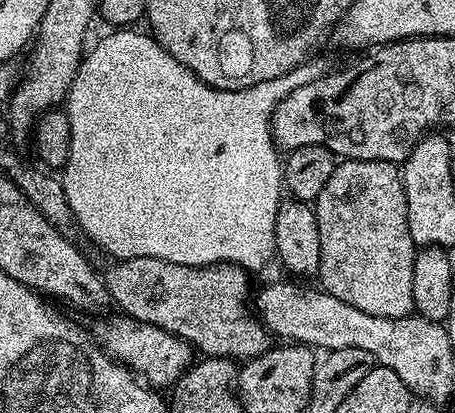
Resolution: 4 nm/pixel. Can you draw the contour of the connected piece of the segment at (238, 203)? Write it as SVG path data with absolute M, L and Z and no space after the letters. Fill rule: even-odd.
M116 29L116 30L113 30L113 31L112 31L112 32L111 32L111 33L112 33L112 34L113 34L113 35L108 35L108 36L106 36L106 37L105 37L105 39L100 39L100 40L98 40L98 41L97 41L97 43L96 43L96 44L94 44L94 45L93 45L93 47L92 47L92 44L91 44L91 47L90 47L90 50L89 50L89 51L88 51L88 52L87 52L87 54L85 54L85 56L84 56L84 58L83 58L83 59L81 59L81 60L80 60L80 68L79 68L79 69L78 69L78 73L77 73L77 74L76 74L76 76L75 76L75 77L74 77L74 81L73 81L73 82L72 82L72 84L71 84L71 85L70 85L70 89L69 89L69 90L68 90L68 97L67 97L67 100L66 100L66 112L67 112L67 114L68 114L68 119L69 119L69 123L70 123L70 141L69 141L69 157L68 157L68 159L67 159L67 161L66 161L66 162L65 162L65 163L64 163L64 166L63 166L63 168L62 168L62 182L63 182L63 185L64 185L64 196L65 196L65 197L66 197L66 201L67 201L67 202L68 202L68 207L69 207L69 208L70 208L70 209L71 209L71 211L72 211L72 218L73 218L73 220L74 220L74 223L75 223L75 226L76 226L76 227L77 227L77 228L79 228L79 227L81 227L81 229L82 229L82 230L84 230L84 231L85 231L85 233L86 233L86 234L88 234L88 235L89 235L89 237L90 237L90 238L92 238L92 239L93 239L93 241L94 241L94 242L96 242L96 243L97 243L97 245L98 245L98 246L100 246L100 247L101 247L101 249L102 249L102 250L104 250L104 251L105 251L105 253L106 253L106 254L108 254L108 255L113 255L113 256L112 256L112 257L111 257L111 258L112 258L112 259L113 259L113 260L116 260L116 261L119 261L119 260L121 260L121 259L133 259L133 258L134 258L134 257L158 257L158 258L159 258L159 259L164 259L164 260L165 260L165 261L166 261L166 262L167 262L167 263L177 263L177 264L178 264L178 265L190 265L190 266L191 266L191 267L209 267L209 266L210 266L210 265L214 265L214 264L215 264L215 263L235 263L235 264L236 264L236 266L238 266L238 267L242 267L242 268L244 268L244 270L245 270L245 271L247 271L247 272L249 272L249 273L255 273L255 271L260 271L260 270L262 270L262 269L263 269L263 267L264 267L264 266L266 266L266 265L267 265L267 263L268 263L268 262L270 262L270 261L271 261L271 259L272 259L272 262L273 262L273 259L274 259L274 256L275 256L275 255L276 255L276 238L275 238L275 237L274 237L274 225L275 225L275 224L276 224L276 218L277 218L277 217L278 217L278 209L279 209L279 208L280 208L280 204L281 204L281 202L282 202L282 184L283 184L283 182L284 182L284 168L283 168L283 166L282 166L282 155L281 155L281 152L280 152L280 151L279 151L279 150L278 150L278 148L277 148L277 146L276 146L276 144L275 144L275 143L273 143L273 142L272 142L272 114L273 114L273 113L274 113L274 109L275 109L275 108L276 108L276 107L277 107L277 106L278 106L278 104L280 104L280 102L282 102L282 100L283 100L283 99L285 99L285 97L286 97L286 96L288 96L288 95L289 95L289 94L290 94L290 93L294 93L294 89L298 89L298 88L299 88L299 87L301 87L301 86L302 86L302 85L310 85L310 83L311 83L311 82L312 82L312 81L314 81L314 80L315 80L315 79L319 79L319 78L320 78L320 76L321 76L321 74L322 74L322 71L321 71L321 68L320 68L320 69L318 69L318 68L316 68L316 67L315 67L315 65L314 65L314 64L312 64L312 63L308 63L308 62L312 62L312 61L304 61L304 62L301 62L301 63L304 63L304 64L302 64L302 65L301 65L301 67L296 67L296 68L294 68L294 69L293 69L293 71L288 71L288 72L286 72L286 73L285 73L285 75L272 75L272 74L269 74L269 75L268 75L268 76L267 76L267 77L264 77L264 78L268 78L268 77L269 77L269 79L264 79L264 80L262 80L262 81L261 81L261 83L256 83L256 82L253 82L253 83L252 83L252 84L251 84L251 85L244 85L244 86L241 86L241 87L244 87L244 88L242 88L242 89L241 89L241 91L224 91L224 90L228 90L228 89L221 89L221 88L220 88L220 87L219 87L219 86L216 86L216 85L213 85L213 84L211 84L211 83L206 83L206 82L204 82L204 80L203 80L203 79L199 79L199 78L198 78L198 77L197 77L197 75L195 75L195 74L194 74L194 73L193 73L193 71L191 71L191 70L190 70L190 69L186 69L186 65L182 65L182 64L181 64L181 63L179 63L179 62L178 62L178 60L177 60L177 59L175 59L175 58L174 58L174 57L170 57L170 53L166 53L166 49L162 49L162 45L161 45L161 44L160 44L160 43L159 43L159 42L158 42L158 41L157 41L157 40L156 40L156 39L153 39L153 38L152 38L152 36L151 36L151 34L148 34L148 33L145 33L145 32L144 32L144 35L143 35L143 33L142 33L142 32L140 32L140 31L136 31L136 30L140 30L140 29Z

